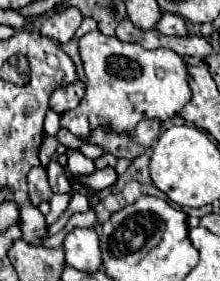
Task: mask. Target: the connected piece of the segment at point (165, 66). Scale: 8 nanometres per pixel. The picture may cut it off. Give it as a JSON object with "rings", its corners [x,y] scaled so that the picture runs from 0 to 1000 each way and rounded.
{"rings":[[[455,110],[364,132],[355,181],[391,260],[391,338],[345,388],[273,416],[282,452],[355,488],[400,488],[409,466],[464,438],[500,438],[518,473],[582,473],[645,423],[773,431],[873,352],[845,224],[791,181],[673,181],[627,153],[564,153]]]}

